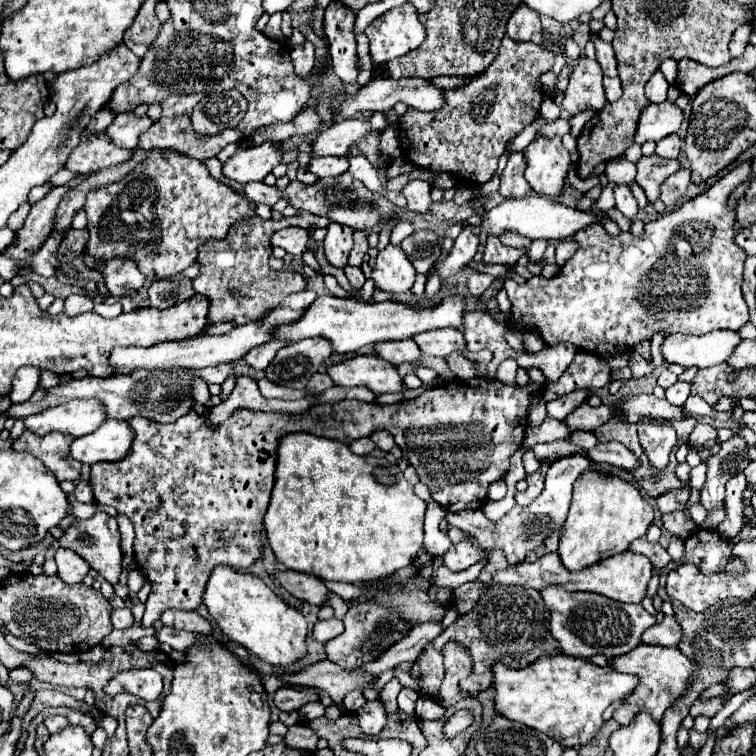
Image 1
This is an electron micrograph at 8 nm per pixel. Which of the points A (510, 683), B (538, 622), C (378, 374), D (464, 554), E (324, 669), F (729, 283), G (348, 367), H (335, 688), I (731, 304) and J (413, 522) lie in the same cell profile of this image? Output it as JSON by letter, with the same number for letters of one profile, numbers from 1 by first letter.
{"A":1,"B":2,"C":3,"D":4,"E":5,"F":6,"G":3,"H":5,"I":6,"J":7}

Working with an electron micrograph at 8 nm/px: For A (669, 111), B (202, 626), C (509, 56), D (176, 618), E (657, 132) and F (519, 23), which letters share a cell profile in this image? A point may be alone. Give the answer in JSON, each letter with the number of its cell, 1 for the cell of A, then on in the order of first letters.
{"A":1,"B":2,"C":3,"D":2,"E":1,"F":4}

